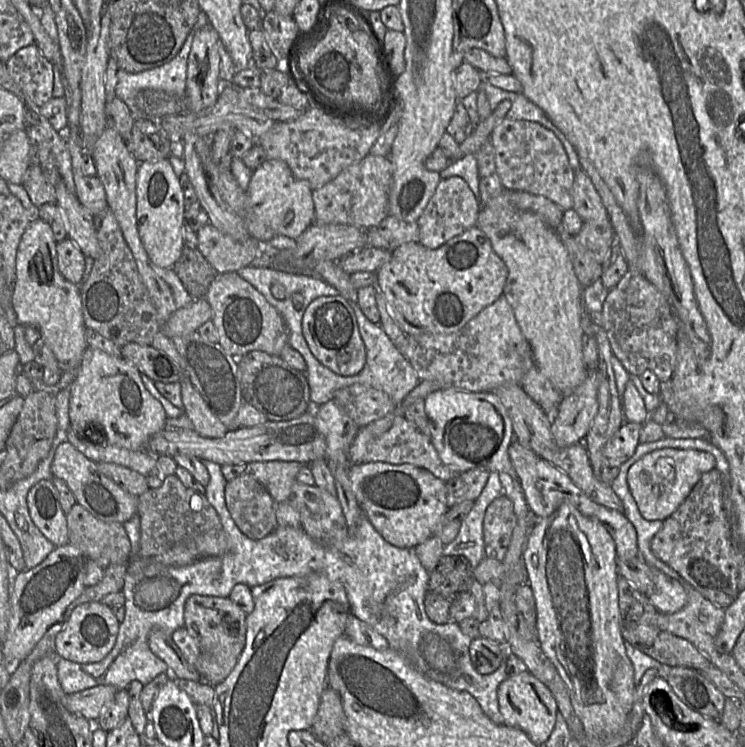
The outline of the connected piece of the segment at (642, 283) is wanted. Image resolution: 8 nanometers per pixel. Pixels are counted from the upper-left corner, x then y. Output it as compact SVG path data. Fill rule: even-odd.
M629 270L619 283L609 289L601 310L601 327L609 339L613 355L630 376L651 370L661 382L671 381L677 353L678 322L666 296L638 270Z

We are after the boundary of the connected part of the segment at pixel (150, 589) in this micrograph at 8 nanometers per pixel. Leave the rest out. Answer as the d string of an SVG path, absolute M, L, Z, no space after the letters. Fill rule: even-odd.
M211 461L203 462L209 473L204 495L217 512L226 532L227 552L221 556L198 558L180 567L138 558L139 518L136 515L125 522L131 542L130 558L132 555L134 558L128 563L125 584L121 590L125 596L125 616L120 623L115 645L103 660L96 663L82 664L57 658L57 677L65 694L100 685L124 690L132 681L146 685L158 675L170 673L167 664L150 650L148 637L152 630L162 630L171 635L184 627L184 607L191 595L228 597L237 584L252 588L280 577L321 573L343 585L350 613L386 638L390 647L401 653L416 670L449 688L469 693L494 723L503 724L497 691L500 683L509 677L505 662L493 673L478 673L469 654L473 638L461 631L459 623L449 621L437 624L430 620L425 611L430 573L413 549L399 548L387 542L364 515L354 532L342 543L333 545L316 542L302 527L289 526L277 527L260 540L249 539L239 530L226 507L227 481L221 466Z

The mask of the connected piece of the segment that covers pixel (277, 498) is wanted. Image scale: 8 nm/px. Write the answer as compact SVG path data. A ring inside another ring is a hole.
M295 461L255 462L247 466L247 473L269 492L276 503L281 503L289 501L292 485L302 466Z

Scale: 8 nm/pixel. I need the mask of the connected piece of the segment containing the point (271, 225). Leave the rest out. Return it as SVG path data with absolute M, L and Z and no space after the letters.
M266 159L256 168L245 195L248 219L255 219L264 224L275 236L282 235L296 240L313 224L315 211L310 183L297 179L282 160Z

